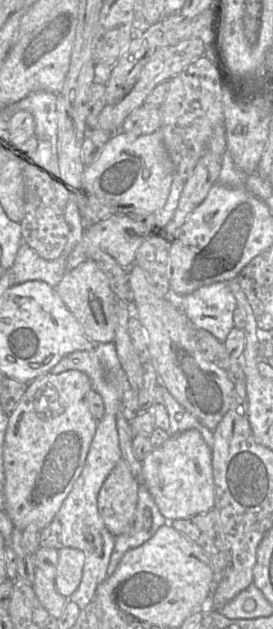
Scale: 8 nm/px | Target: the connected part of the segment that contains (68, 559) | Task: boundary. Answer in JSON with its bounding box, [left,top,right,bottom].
[55,547,85,599]

